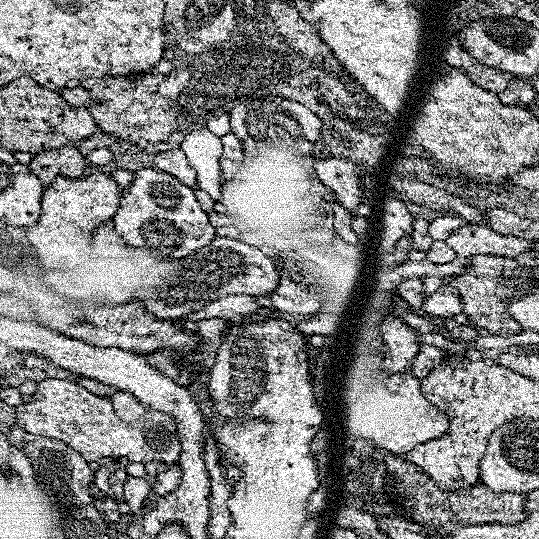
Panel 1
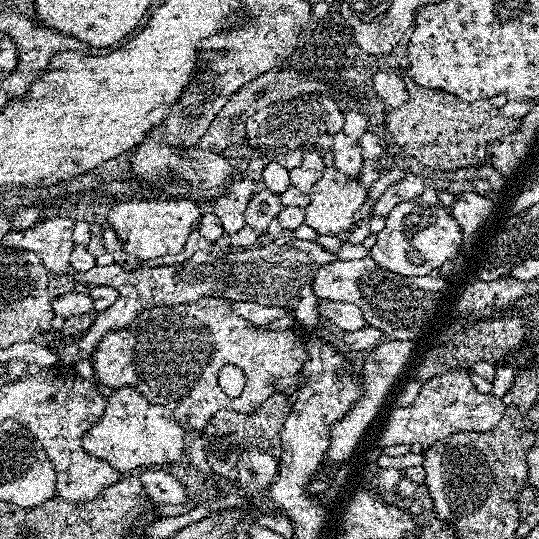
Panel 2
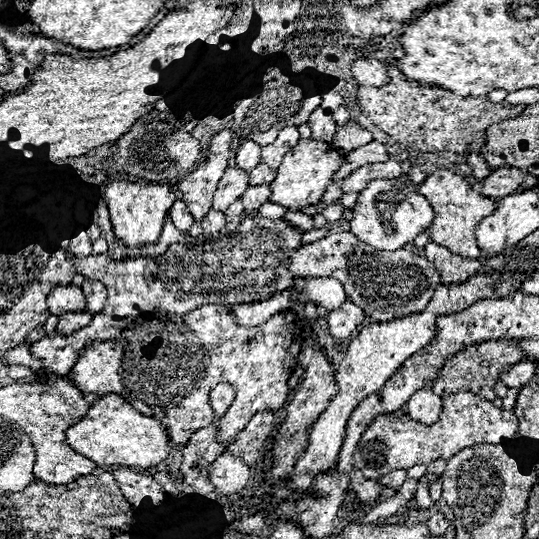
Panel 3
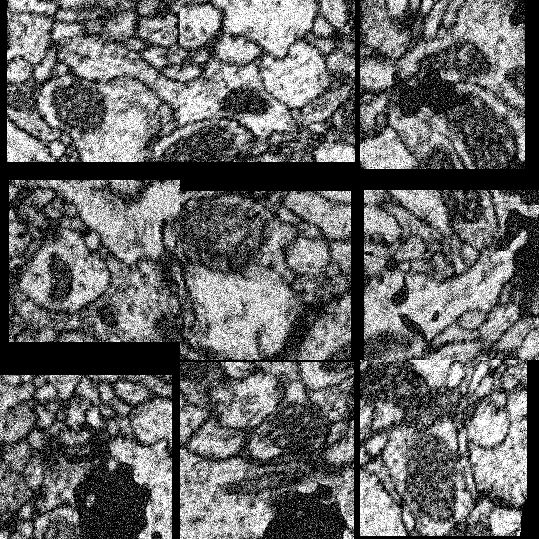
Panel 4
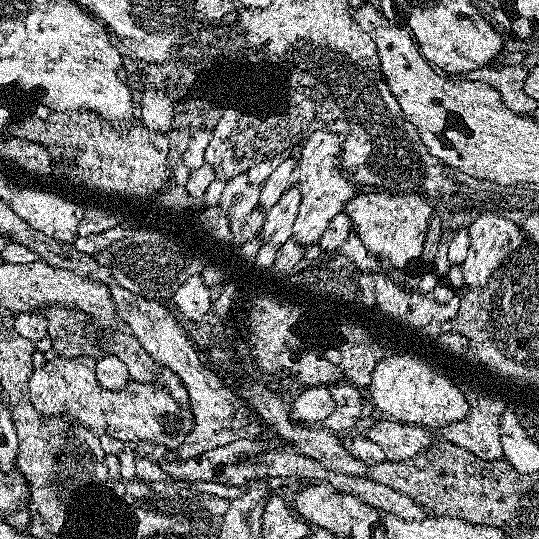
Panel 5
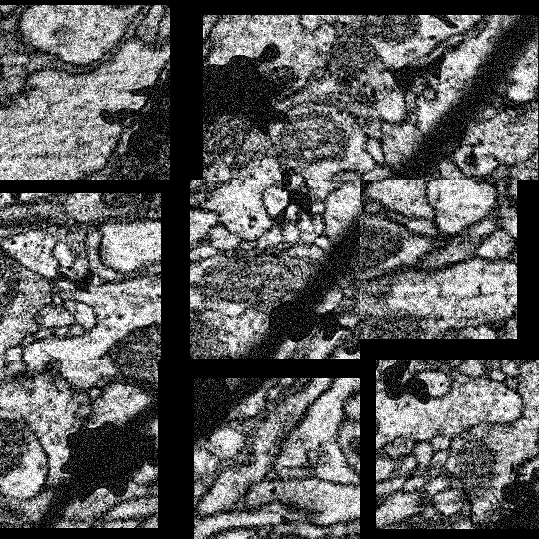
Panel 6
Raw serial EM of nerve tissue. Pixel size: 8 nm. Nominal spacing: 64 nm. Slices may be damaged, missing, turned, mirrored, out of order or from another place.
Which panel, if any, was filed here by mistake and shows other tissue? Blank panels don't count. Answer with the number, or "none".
4

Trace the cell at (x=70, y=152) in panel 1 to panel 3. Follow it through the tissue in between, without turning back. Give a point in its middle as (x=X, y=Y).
(x=501, y=182)

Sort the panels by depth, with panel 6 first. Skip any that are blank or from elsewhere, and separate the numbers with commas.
6, 5, 3, 2, 1

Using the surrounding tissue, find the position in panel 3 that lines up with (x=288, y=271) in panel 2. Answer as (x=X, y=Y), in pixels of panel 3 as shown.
(x=262, y=257)

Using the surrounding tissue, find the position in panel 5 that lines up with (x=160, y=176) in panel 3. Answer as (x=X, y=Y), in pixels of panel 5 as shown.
(x=373, y=182)

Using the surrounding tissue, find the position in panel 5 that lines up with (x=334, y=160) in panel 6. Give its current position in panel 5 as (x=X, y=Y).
(x=246, y=159)

